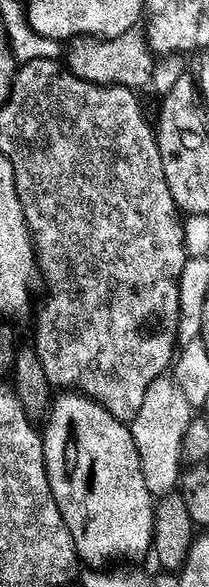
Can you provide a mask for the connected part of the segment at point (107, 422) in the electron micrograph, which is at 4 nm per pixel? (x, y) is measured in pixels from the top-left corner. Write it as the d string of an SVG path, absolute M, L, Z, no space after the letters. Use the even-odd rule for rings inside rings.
M64 393L60 400L51 404L52 416L48 419L48 428L43 428L44 453L47 461L48 475L51 479L53 493L56 498L61 500L67 511L68 526L71 530L72 537L76 541L76 550L79 558L88 563L95 559L112 559L115 555L136 555L139 551L151 552L153 550L153 535L156 529L157 504L154 502L152 490L148 488L148 482L144 476L144 466L140 460L140 450L136 447L136 440L132 437L132 432L121 420L115 419L113 415L96 402L95 399L88 398L83 393Z

